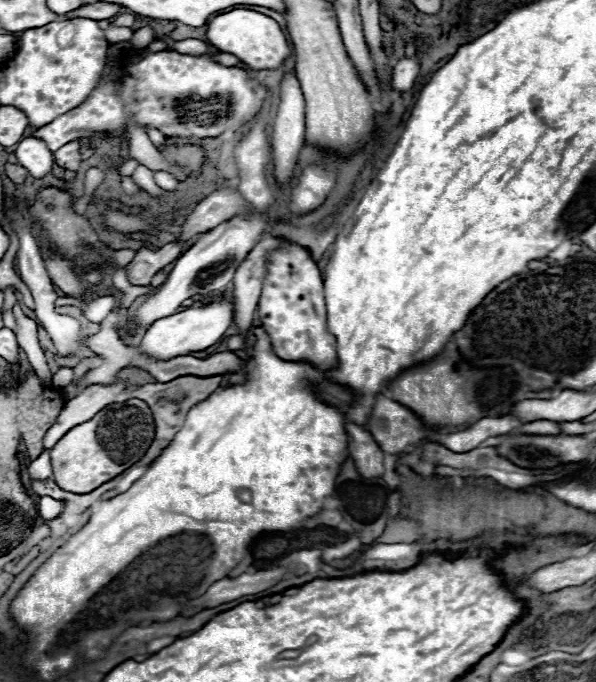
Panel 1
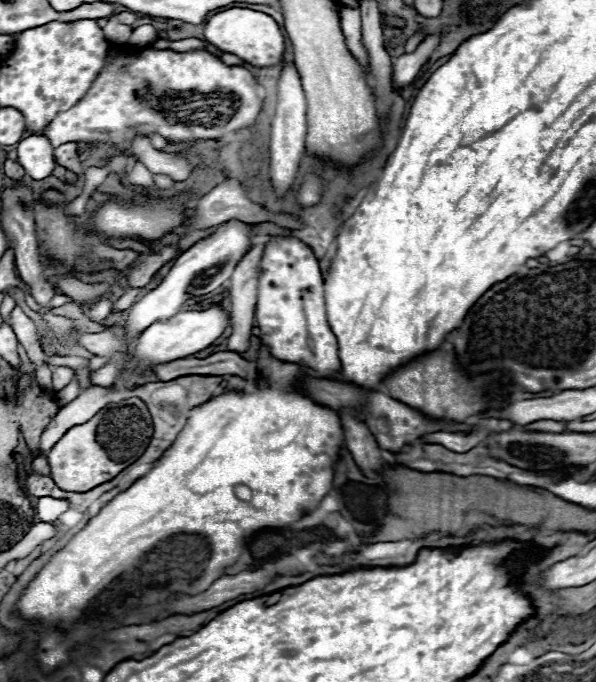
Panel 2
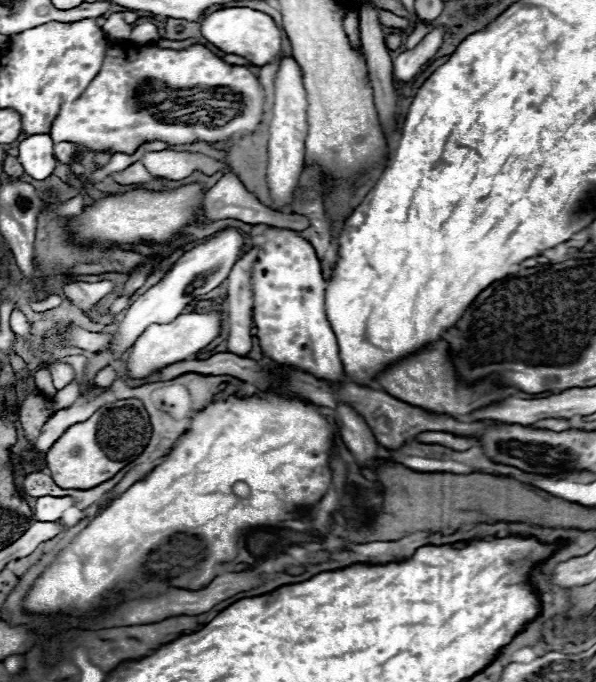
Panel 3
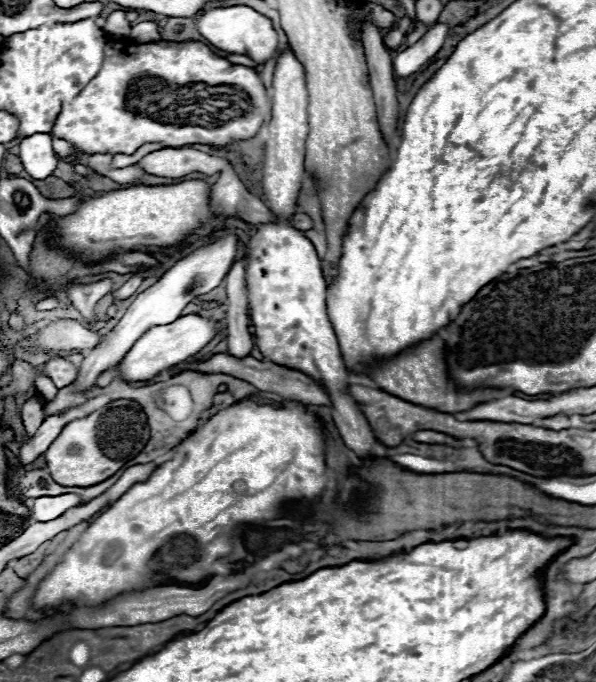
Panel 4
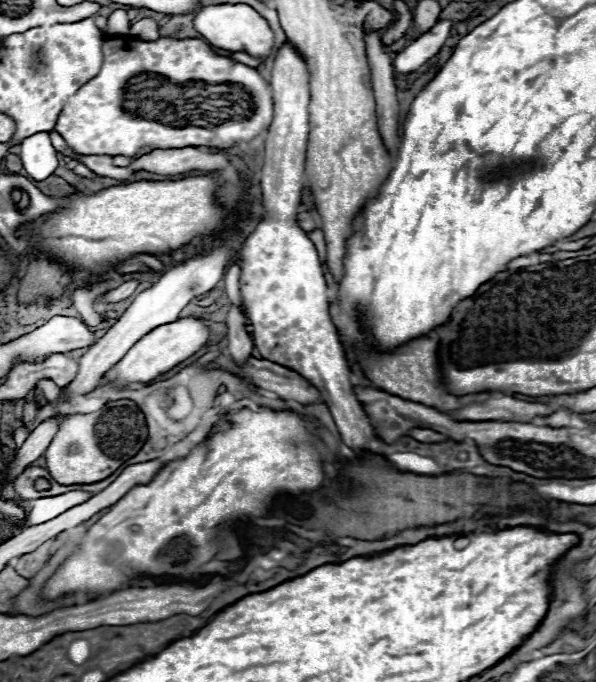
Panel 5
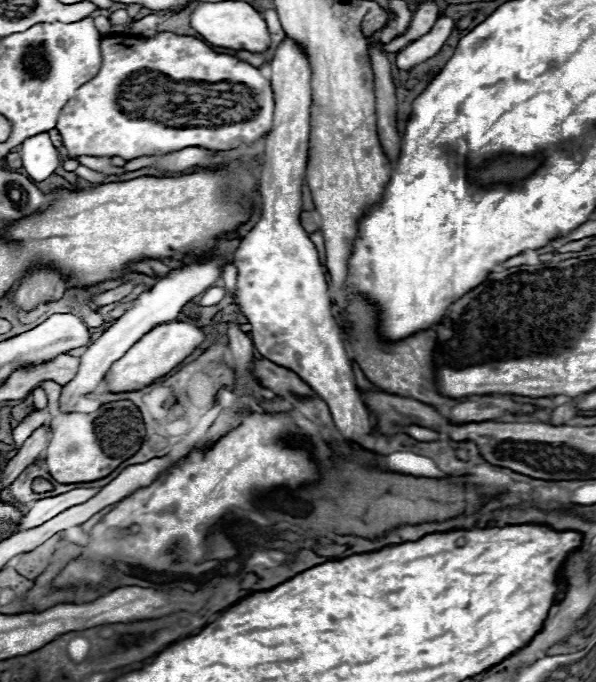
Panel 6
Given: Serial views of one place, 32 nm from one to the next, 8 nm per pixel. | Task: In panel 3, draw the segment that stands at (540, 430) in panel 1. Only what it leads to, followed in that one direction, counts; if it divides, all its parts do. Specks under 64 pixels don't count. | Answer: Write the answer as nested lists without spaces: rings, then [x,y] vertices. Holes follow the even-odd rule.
[[[544,418],[532,424],[534,428],[544,428],[544,430],[554,430],[554,432],[562,432],[570,428],[570,422],[566,418]]]

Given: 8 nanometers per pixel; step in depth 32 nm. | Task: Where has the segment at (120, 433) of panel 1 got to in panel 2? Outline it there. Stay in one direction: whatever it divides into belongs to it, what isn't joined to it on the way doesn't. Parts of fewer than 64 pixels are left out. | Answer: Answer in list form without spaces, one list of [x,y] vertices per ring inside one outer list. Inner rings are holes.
[[[128,398],[112,402],[94,414],[88,422],[72,426],[60,442],[48,452],[48,464],[54,482],[62,490],[88,492],[108,480],[112,480],[126,466],[136,462],[152,438],[152,418],[146,404],[140,398]]]

